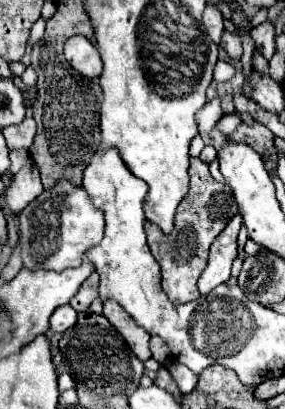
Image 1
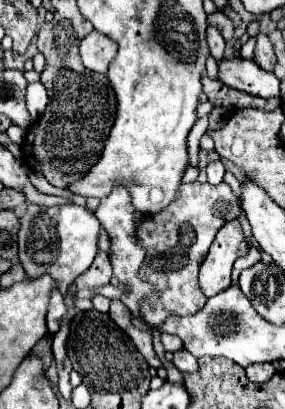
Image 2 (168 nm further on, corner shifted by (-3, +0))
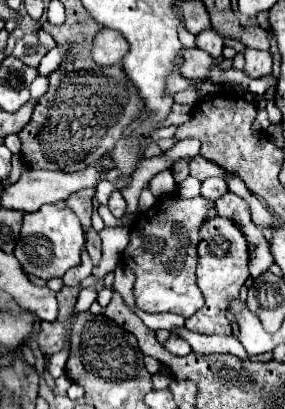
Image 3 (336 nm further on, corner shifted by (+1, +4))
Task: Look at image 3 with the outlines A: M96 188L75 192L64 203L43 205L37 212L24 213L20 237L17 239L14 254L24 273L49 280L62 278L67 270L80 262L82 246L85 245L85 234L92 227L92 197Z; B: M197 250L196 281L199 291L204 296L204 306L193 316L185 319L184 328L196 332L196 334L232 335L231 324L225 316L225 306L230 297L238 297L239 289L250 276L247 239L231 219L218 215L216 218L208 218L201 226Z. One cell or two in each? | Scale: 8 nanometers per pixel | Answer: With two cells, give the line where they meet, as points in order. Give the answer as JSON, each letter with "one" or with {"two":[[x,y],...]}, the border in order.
{"A":{"two":[[64,202],[76,215],[85,233]]},"B":"one"}

